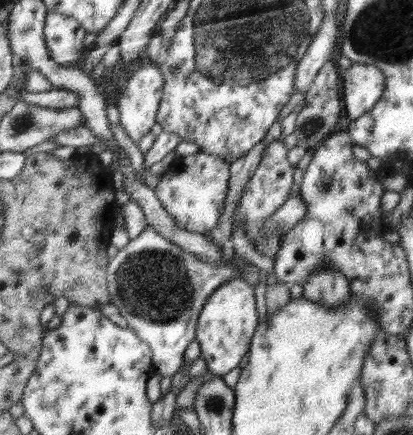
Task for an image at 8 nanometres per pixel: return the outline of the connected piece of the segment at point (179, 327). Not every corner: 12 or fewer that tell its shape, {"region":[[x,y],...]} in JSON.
{"region":[[150,227],[109,259],[110,303],[183,366],[212,292],[253,264],[229,246],[212,264]]}

